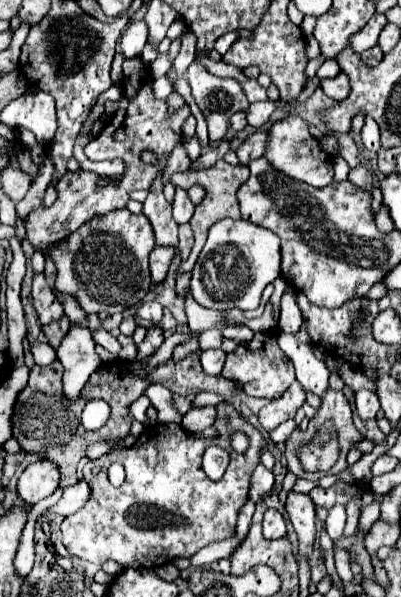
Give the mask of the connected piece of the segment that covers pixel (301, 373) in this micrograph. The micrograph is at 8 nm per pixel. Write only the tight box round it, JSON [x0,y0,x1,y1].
[276,326,330,396]

